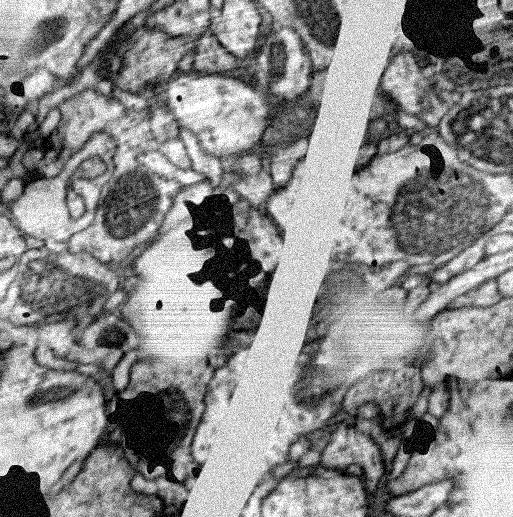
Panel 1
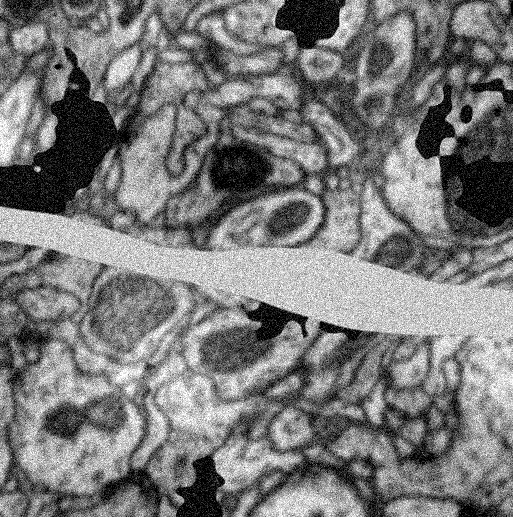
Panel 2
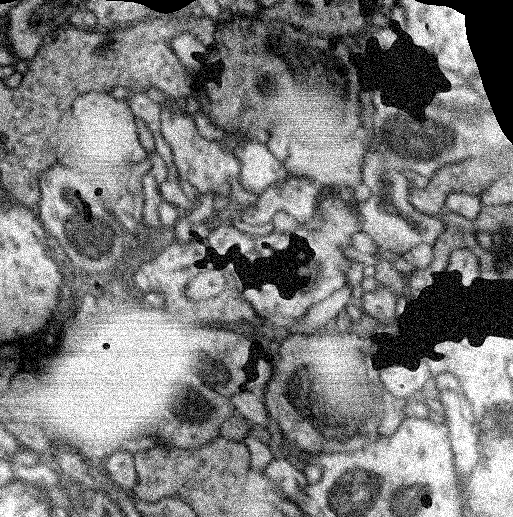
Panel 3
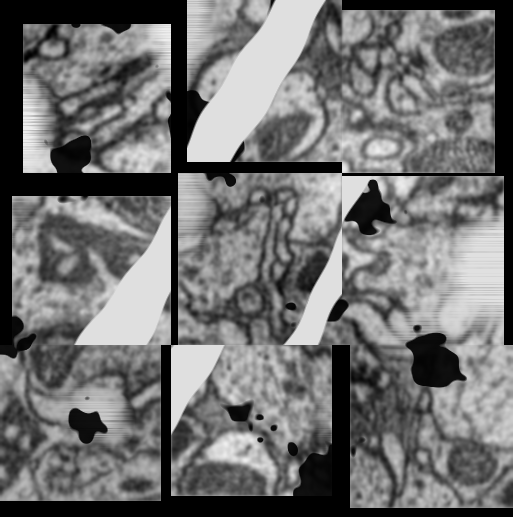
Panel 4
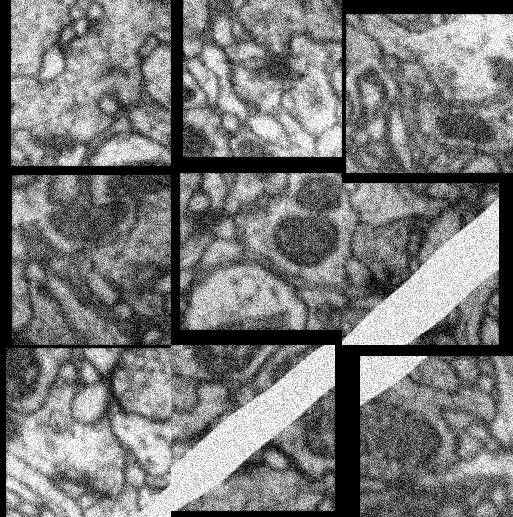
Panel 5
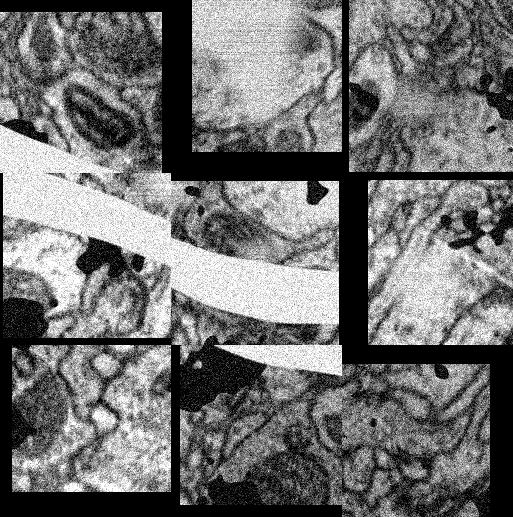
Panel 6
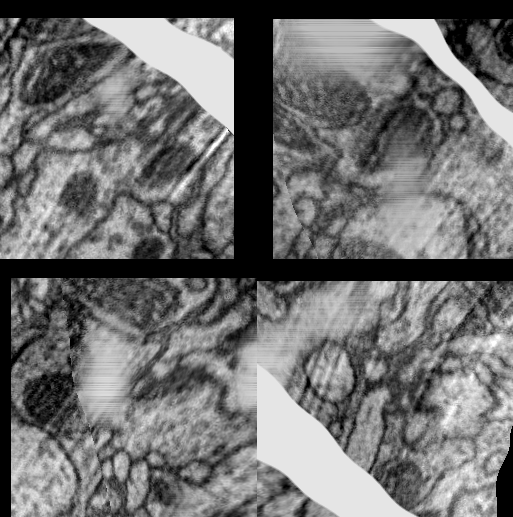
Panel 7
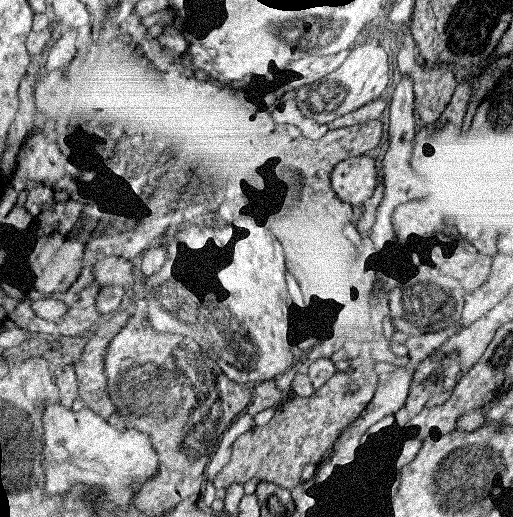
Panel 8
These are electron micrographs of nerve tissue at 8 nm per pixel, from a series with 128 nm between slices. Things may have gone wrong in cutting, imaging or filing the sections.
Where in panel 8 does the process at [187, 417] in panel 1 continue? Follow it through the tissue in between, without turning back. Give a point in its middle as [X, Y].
[301, 430]

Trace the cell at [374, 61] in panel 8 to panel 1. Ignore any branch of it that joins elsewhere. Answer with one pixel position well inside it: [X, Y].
[237, 30]

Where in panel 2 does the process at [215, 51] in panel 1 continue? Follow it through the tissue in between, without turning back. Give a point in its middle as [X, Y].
[319, 65]

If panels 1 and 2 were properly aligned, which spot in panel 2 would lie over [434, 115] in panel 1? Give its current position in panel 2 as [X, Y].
[499, 43]

